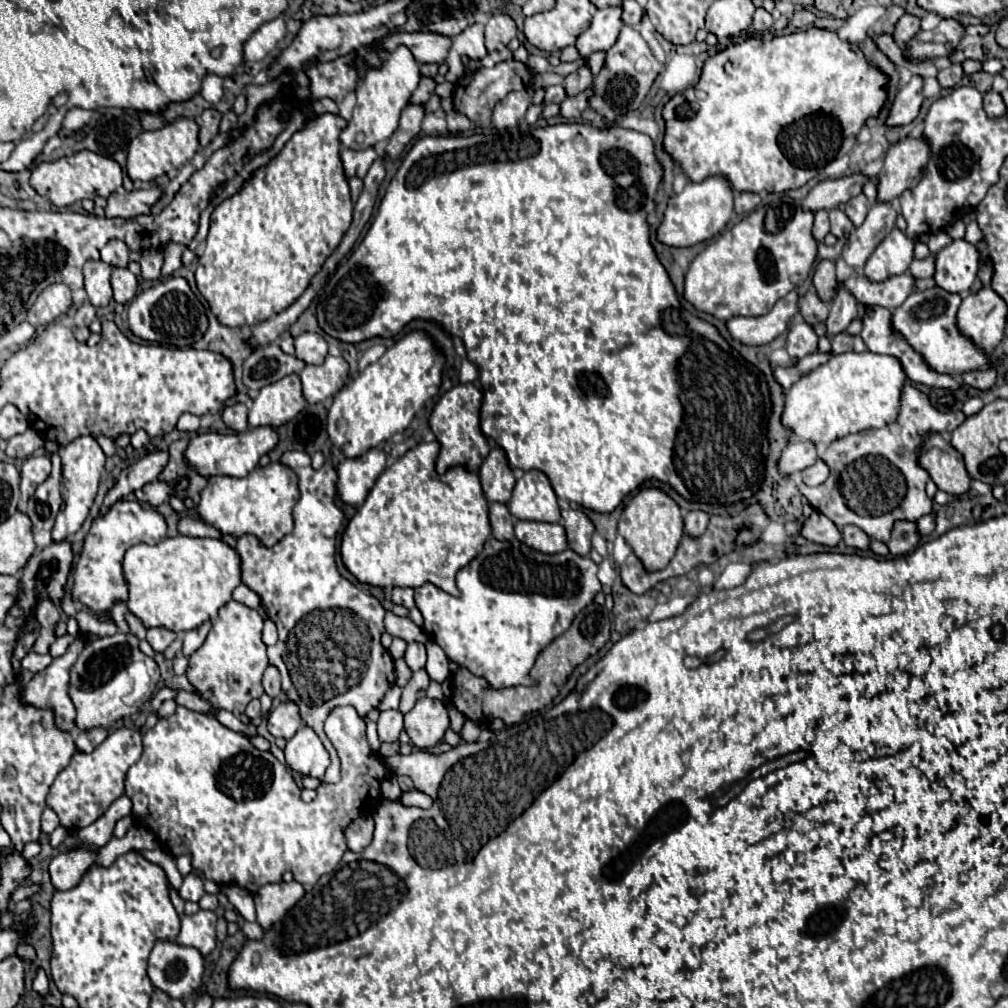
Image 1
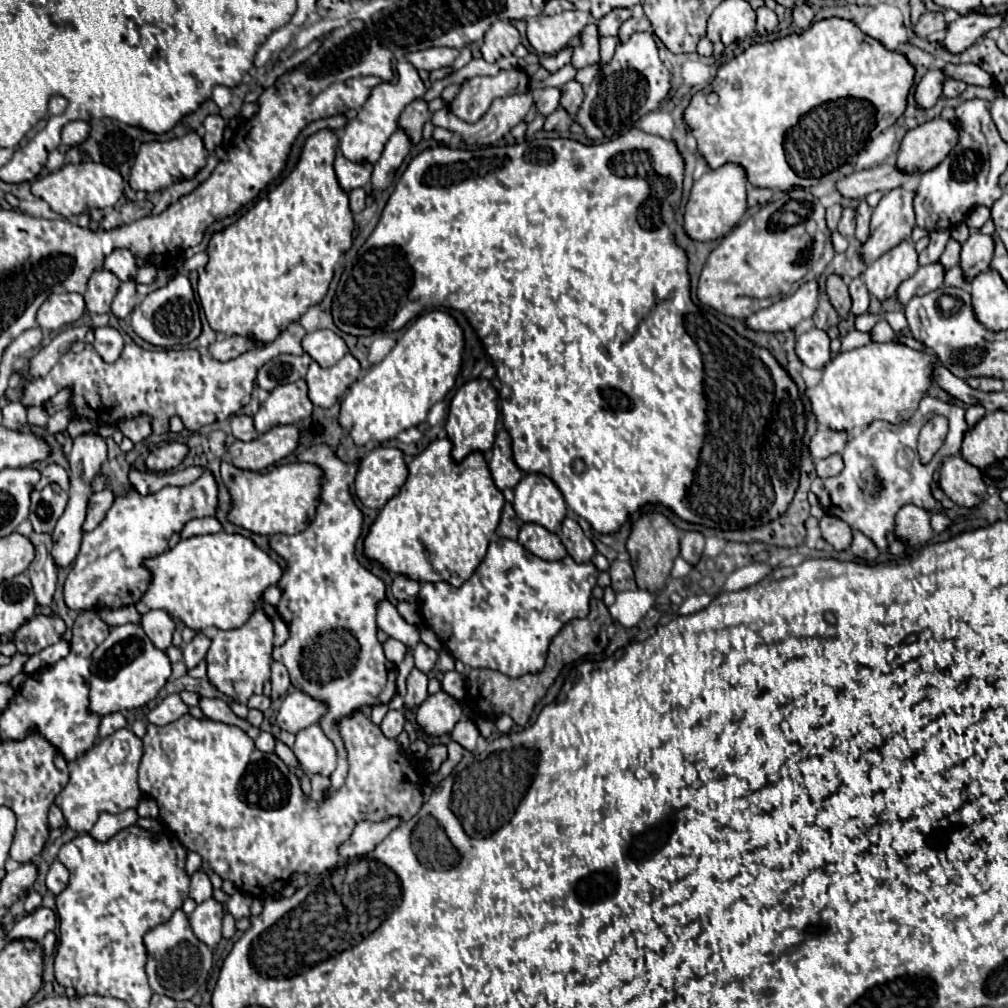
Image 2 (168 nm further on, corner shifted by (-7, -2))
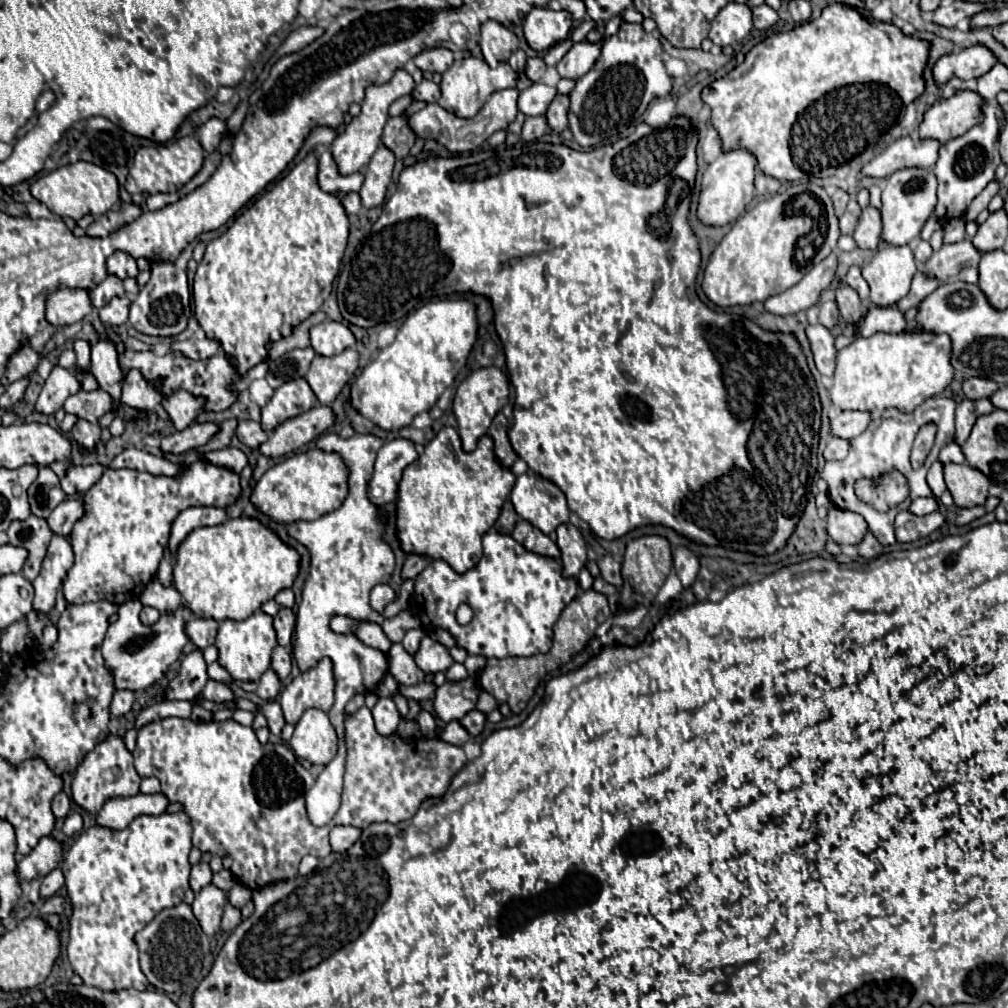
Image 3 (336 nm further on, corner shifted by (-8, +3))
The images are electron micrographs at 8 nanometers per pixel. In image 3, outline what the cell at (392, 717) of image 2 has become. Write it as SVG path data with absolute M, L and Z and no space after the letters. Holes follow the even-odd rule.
M381 697L373 707L375 727L381 735L393 735L401 723L401 715L391 697Z

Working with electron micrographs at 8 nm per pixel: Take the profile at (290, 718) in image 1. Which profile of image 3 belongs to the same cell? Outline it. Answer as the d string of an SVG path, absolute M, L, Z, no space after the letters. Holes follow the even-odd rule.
M329 659L319 661L319 667L313 667L311 671L295 677L283 689L281 701L279 701L285 721L291 725L297 725L301 715L311 707L329 711L333 705L333 687L335 687L335 681L333 681Z

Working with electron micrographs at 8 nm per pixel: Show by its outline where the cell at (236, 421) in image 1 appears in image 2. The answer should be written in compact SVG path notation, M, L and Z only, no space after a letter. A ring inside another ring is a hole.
M244 414L232 418L232 434L234 434L236 440L242 440L242 442L250 442L250 440L258 438L252 418L244 416Z

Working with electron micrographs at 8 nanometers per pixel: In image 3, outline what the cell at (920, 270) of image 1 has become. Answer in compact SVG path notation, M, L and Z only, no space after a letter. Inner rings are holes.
M949 219L949 221L945 221L943 231L945 231L943 243L959 243L959 241L963 241L967 237L965 219Z

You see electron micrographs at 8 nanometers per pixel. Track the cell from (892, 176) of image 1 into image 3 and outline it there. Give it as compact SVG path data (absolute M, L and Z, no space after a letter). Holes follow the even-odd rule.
M961 91L949 99L937 101L925 111L925 117L917 129L919 139L935 139L941 145L961 137L967 129L981 121L979 105L983 97L975 91Z

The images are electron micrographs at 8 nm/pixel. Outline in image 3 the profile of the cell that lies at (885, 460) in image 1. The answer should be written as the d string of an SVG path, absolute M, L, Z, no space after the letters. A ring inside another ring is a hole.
M931 397L931 399L925 399L913 413L909 415L901 415L899 411L895 409L889 409L889 411L883 411L879 417L875 417L869 427L851 441L851 447L849 447L849 455L843 459L843 461L827 461L823 471L821 471L821 477L827 481L829 485L829 499L835 507L839 509L847 509L847 511L853 511L853 513L859 513L867 525L869 525L869 531L877 537L877 541L881 545L895 545L895 533L893 533L893 521L895 521L895 515L901 511L901 509L907 509L909 503L917 497L933 497L927 481L925 481L925 475L927 475L927 469L931 467L931 463L937 459L939 451L953 443L955 441L955 407L957 403L953 399L947 399L947 397ZM933 421L937 425L937 439L935 439L935 445L933 445L933 451L929 453L927 457L927 463L923 465L923 469L915 471L909 463L909 455L911 455L911 445L913 445L913 439L919 431L919 427L923 427L925 423ZM891 471L899 471L907 477L907 483L909 483L909 497L889 509L889 511L877 511L875 507L859 501L859 497L855 495L855 483L859 479L879 479L883 473L891 473Z

